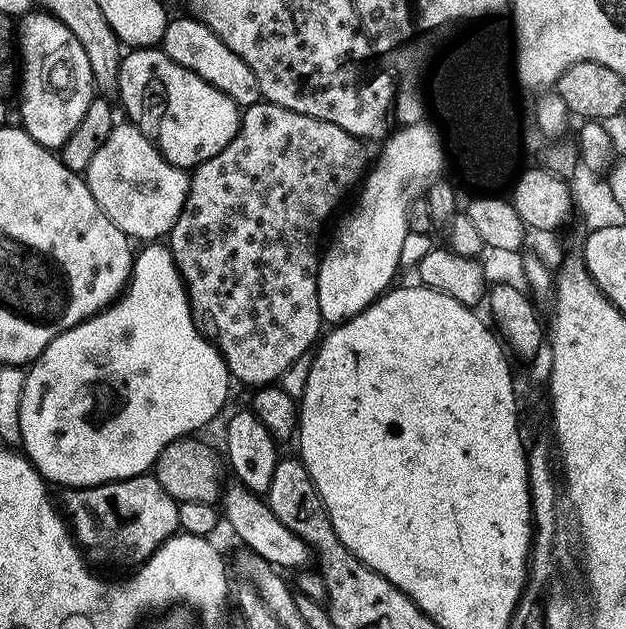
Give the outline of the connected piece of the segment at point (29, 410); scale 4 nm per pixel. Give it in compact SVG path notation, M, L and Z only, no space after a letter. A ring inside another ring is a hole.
M145 244L136 251L133 260L133 274L123 296L109 303L104 310L95 316L80 322L75 328L55 336L51 344L39 355L37 361L28 367L23 388L23 404L19 408L19 424L21 425L21 446L33 467L38 470L46 483L58 482L61 488L79 486L102 486L104 482L121 482L136 474L143 474L153 469L153 462L177 438L184 438L205 426L225 406L229 398L229 382L231 375L223 356L217 351L212 341L199 329L193 321L193 309L189 307L189 294L185 291L185 282L173 263L173 254L165 244Z

